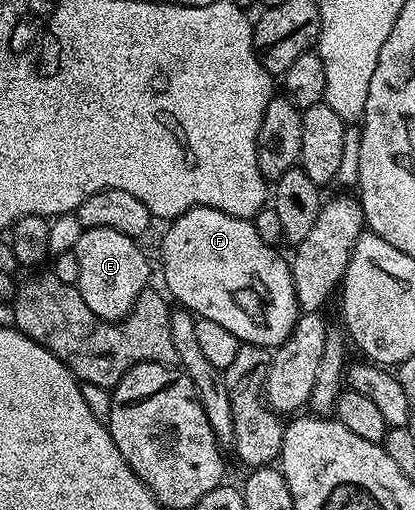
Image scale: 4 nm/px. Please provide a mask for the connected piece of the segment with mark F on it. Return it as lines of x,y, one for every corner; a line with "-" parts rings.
192,207
190,211
184,211
182,215
178,215
166,227
169,228
166,229
165,236
161,239
161,275
165,278
166,287
164,287
164,290
174,300
177,298
181,302
178,304
184,310
192,311
197,319
215,321
217,324
223,325
223,329
231,329
231,333
235,333
235,337
245,345
276,349
281,346
283,341
287,341
287,337
293,332
293,326
296,325
299,318
299,308
295,297
295,289
293,288
293,268
290,260
286,256
284,259
280,255
282,252
278,248
267,245
267,241
263,241
263,237
259,237
259,233
255,233
255,225
250,220
231,217
231,213
223,213
219,209

